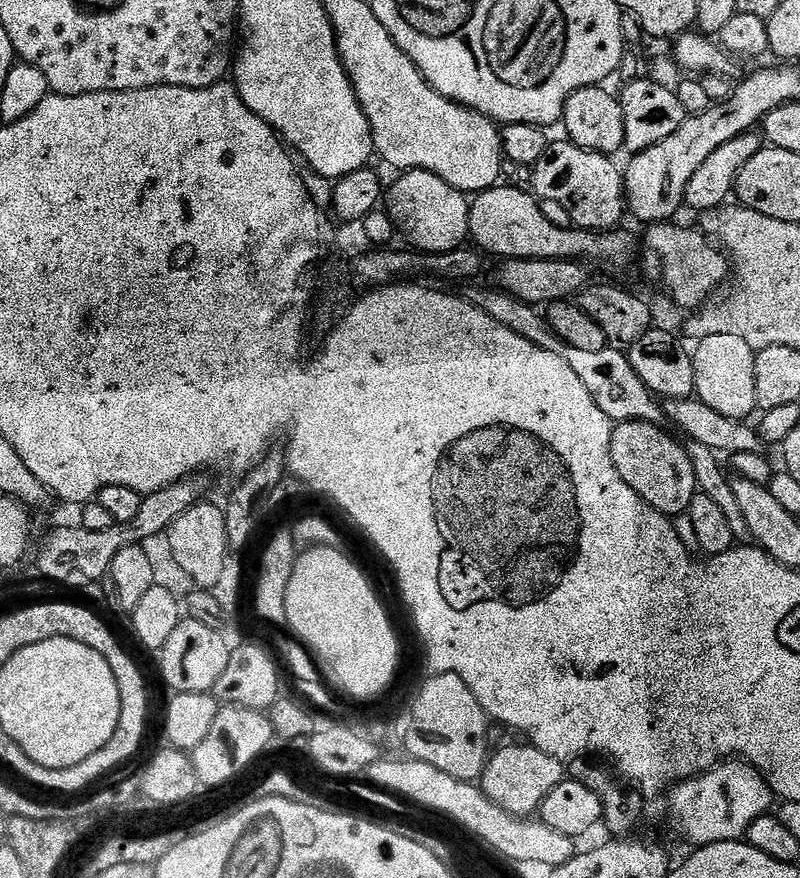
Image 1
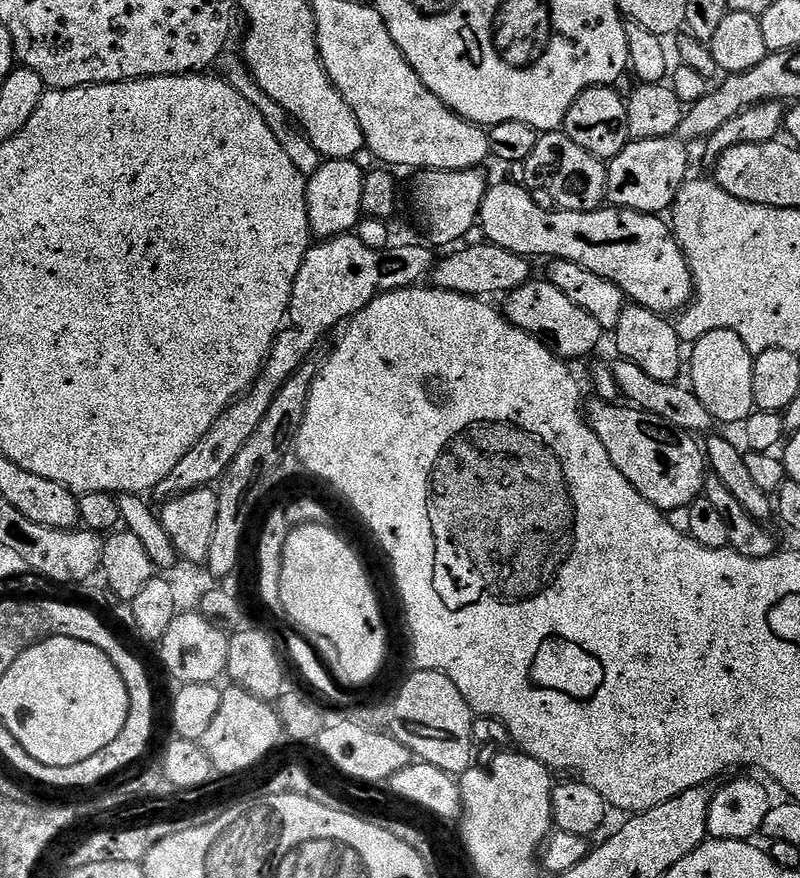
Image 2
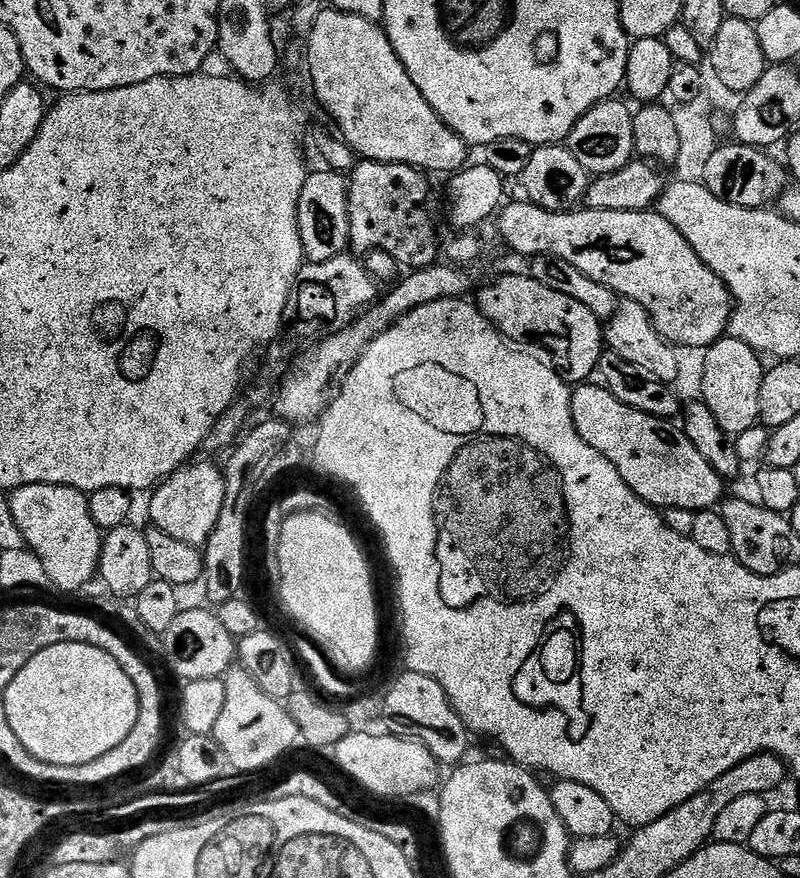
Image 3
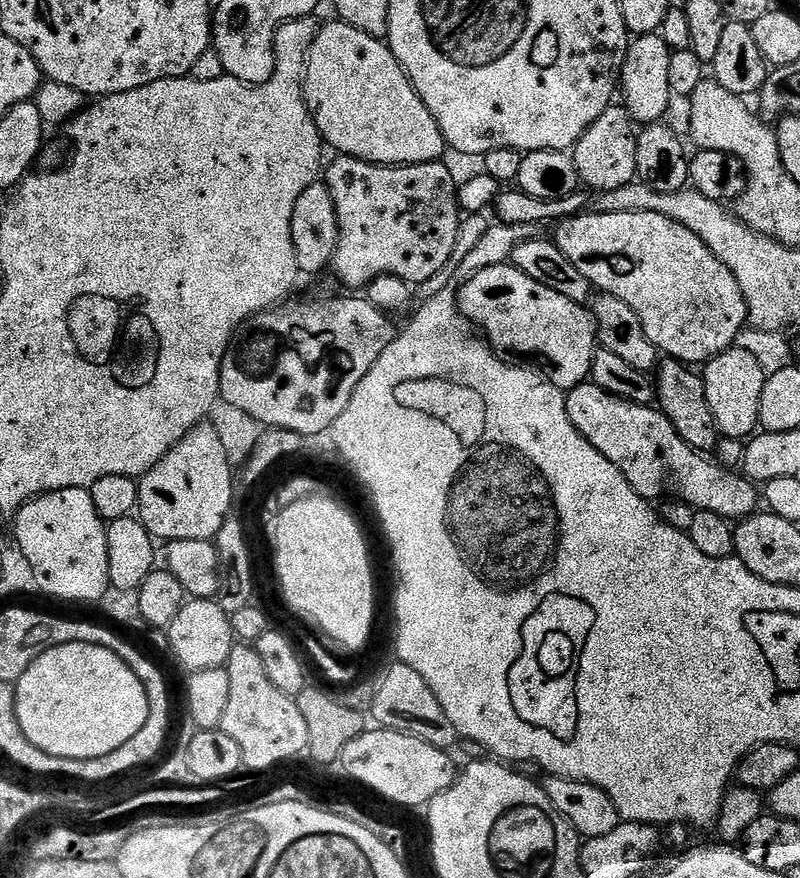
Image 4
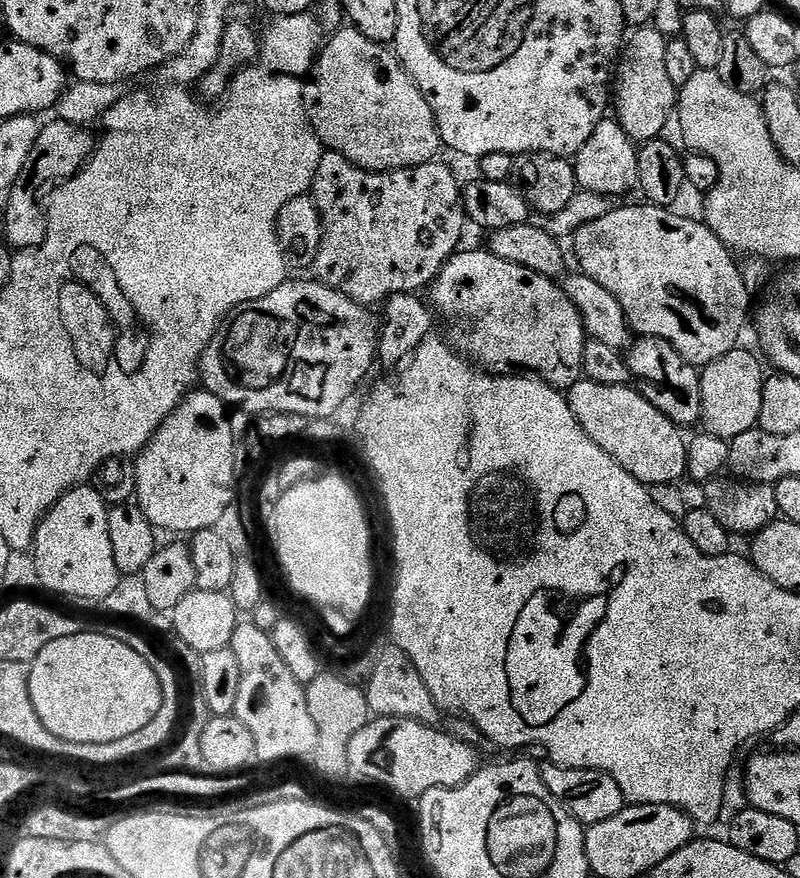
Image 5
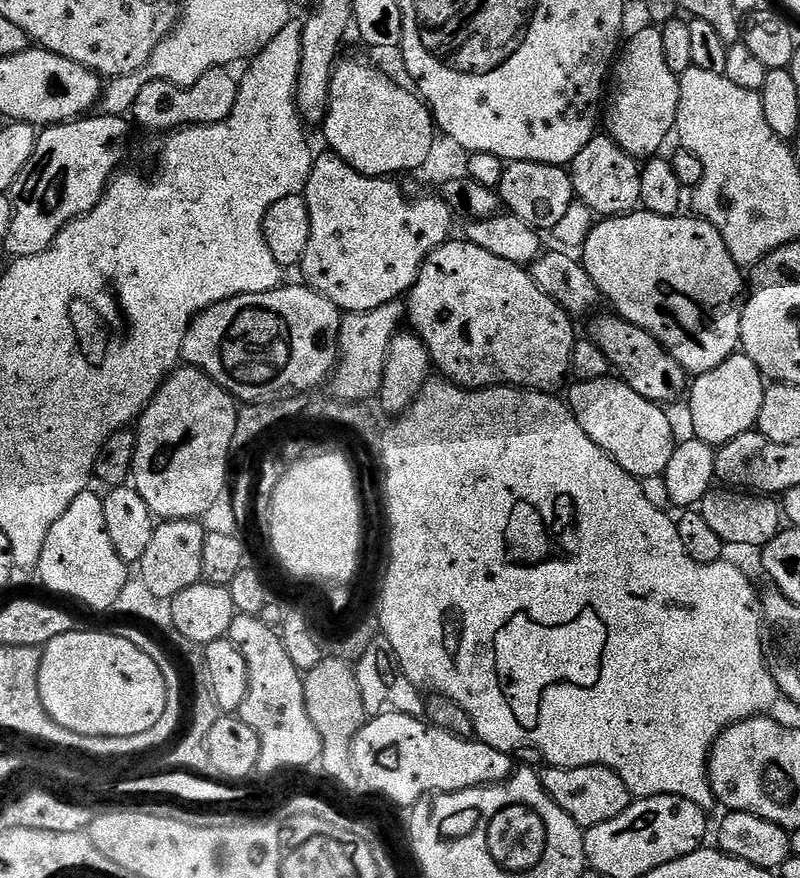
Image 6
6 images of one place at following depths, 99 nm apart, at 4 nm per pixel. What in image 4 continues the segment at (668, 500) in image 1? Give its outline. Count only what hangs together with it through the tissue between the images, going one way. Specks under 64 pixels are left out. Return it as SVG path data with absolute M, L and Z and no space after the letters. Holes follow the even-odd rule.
M591 382L567 389L564 401L566 414L570 414L570 422L574 422L578 434L594 450L610 458L622 470L626 482L645 500L685 500L691 508L725 516L730 522L739 522L757 511L757 485L747 476L737 475L733 469L690 447L659 407L616 397Z

